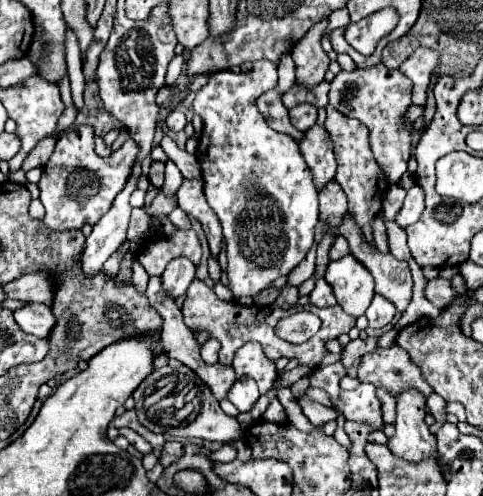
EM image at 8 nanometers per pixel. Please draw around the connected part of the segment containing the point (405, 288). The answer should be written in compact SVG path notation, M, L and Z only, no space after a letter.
M350 215L344 217L342 227L338 227L336 231L338 231L342 237L346 237L346 241L350 243L350 253L372 273L372 277L374 277L374 281L376 281L376 293L378 293L378 295L384 295L386 299L390 299L390 301L394 303L394 307L396 307L398 313L404 313L406 307L408 307L408 303L410 303L410 299L412 299L412 277L410 277L408 263L406 263L406 261L398 261L392 253L380 253L376 247L372 247L372 245L364 239L362 231L358 229L358 225L354 223L354 219L352 219Z

